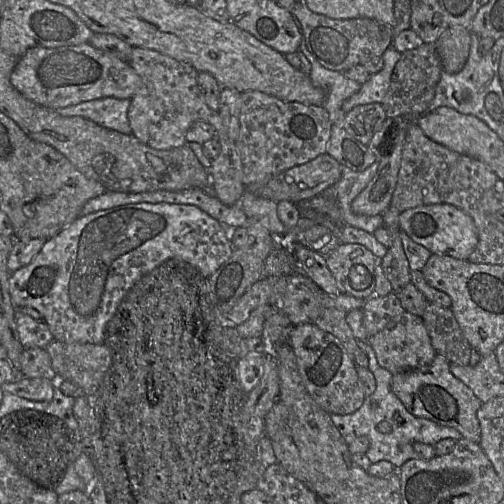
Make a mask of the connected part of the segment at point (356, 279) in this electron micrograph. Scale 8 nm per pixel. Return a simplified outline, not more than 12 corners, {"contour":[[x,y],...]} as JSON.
{"contour":[[340,243],[326,261],[341,293],[374,295],[376,256]]}

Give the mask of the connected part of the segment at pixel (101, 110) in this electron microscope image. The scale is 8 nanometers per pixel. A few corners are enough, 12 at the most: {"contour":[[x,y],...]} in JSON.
{"contour":[[104,97],[57,109],[124,134],[131,100]]}

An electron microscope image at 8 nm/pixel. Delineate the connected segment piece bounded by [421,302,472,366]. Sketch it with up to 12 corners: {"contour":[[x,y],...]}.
{"contour":[[450,308],[421,318],[437,355],[469,364],[472,347]]}

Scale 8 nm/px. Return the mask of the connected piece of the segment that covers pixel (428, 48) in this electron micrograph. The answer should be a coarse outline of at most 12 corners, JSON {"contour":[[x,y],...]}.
{"contour":[[434,44],[401,53],[380,103],[425,114],[442,71]]}

